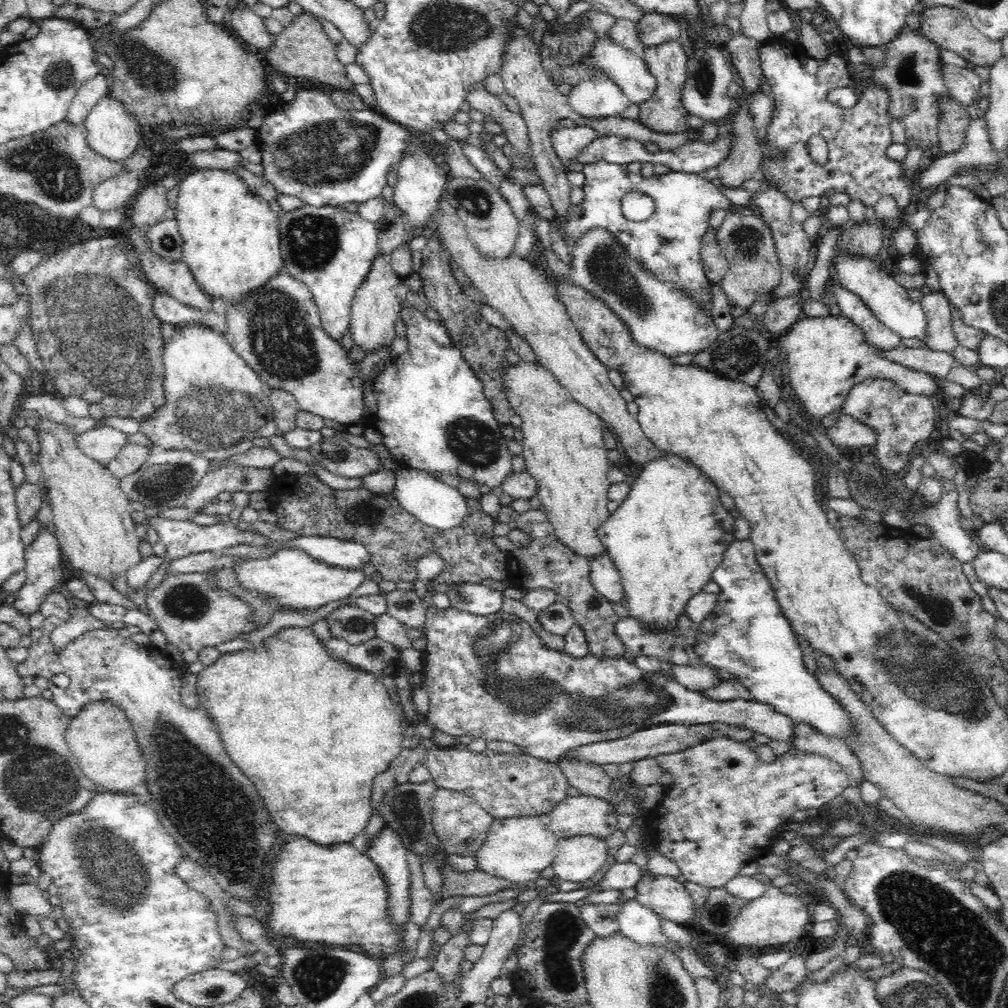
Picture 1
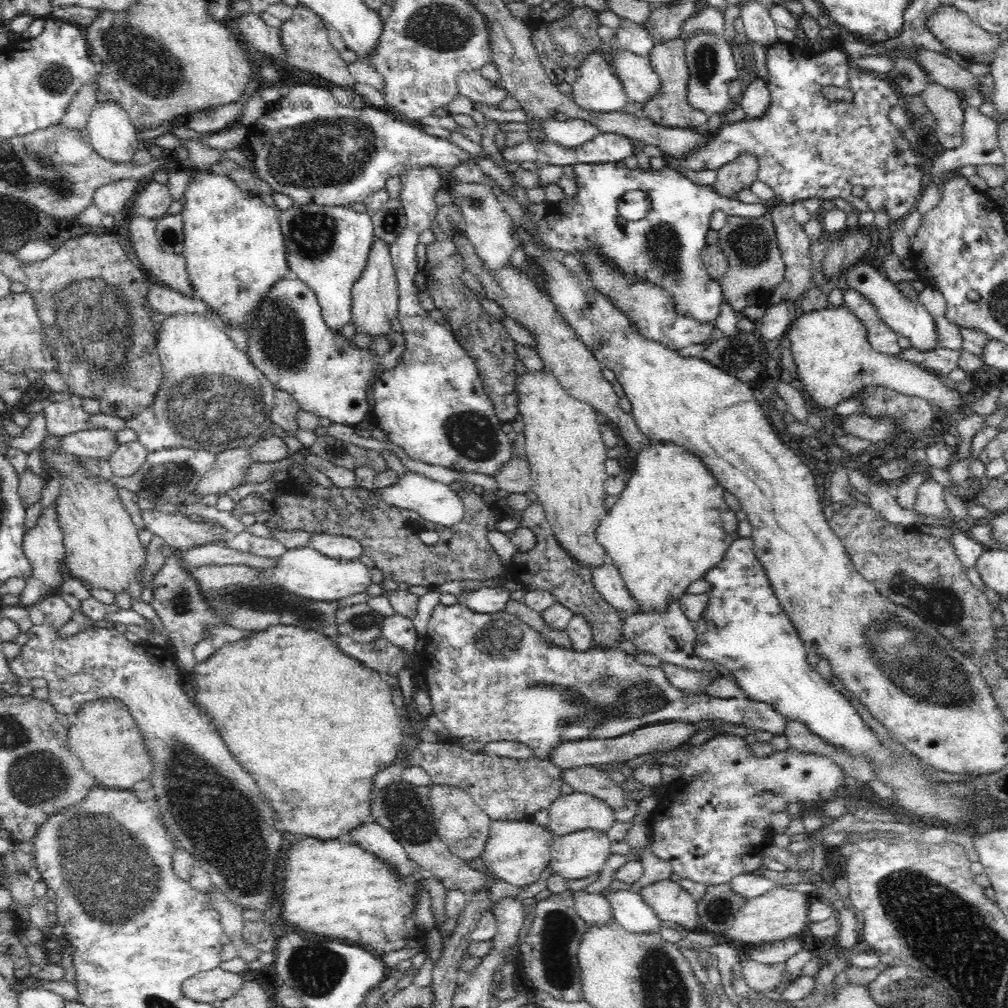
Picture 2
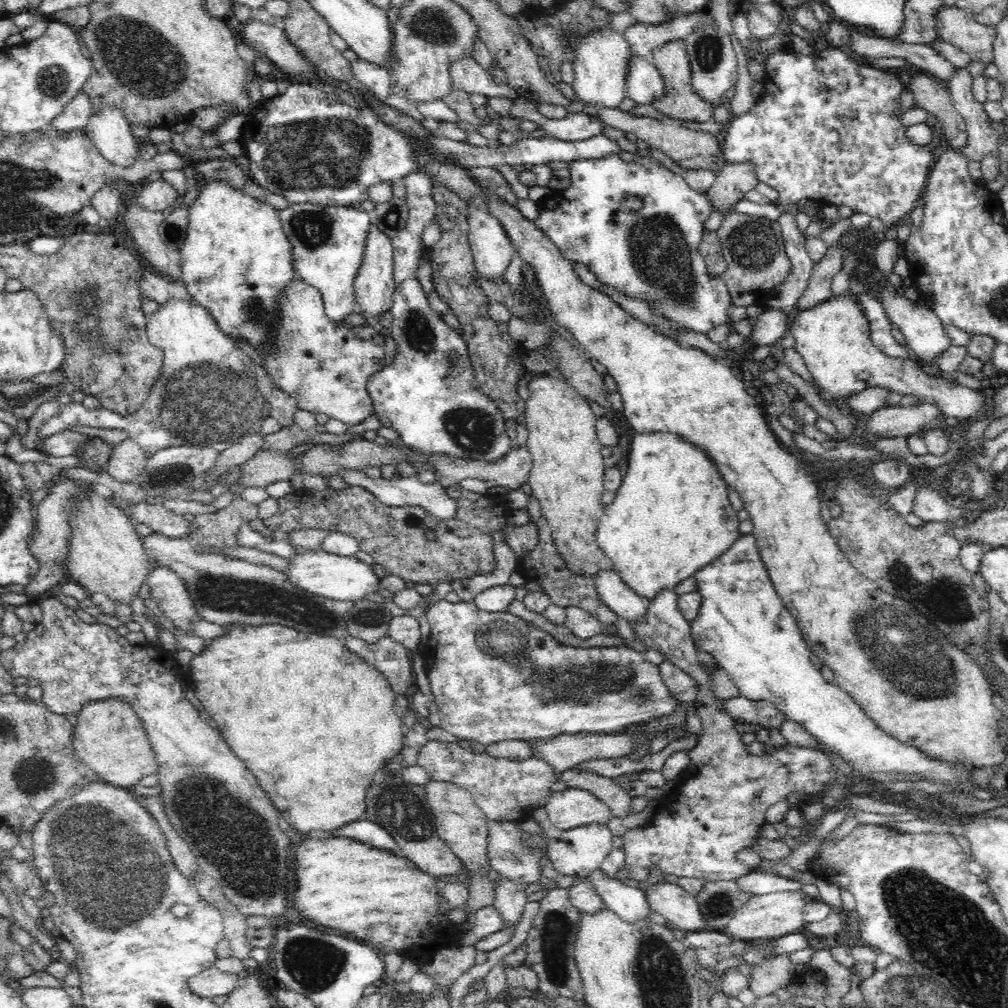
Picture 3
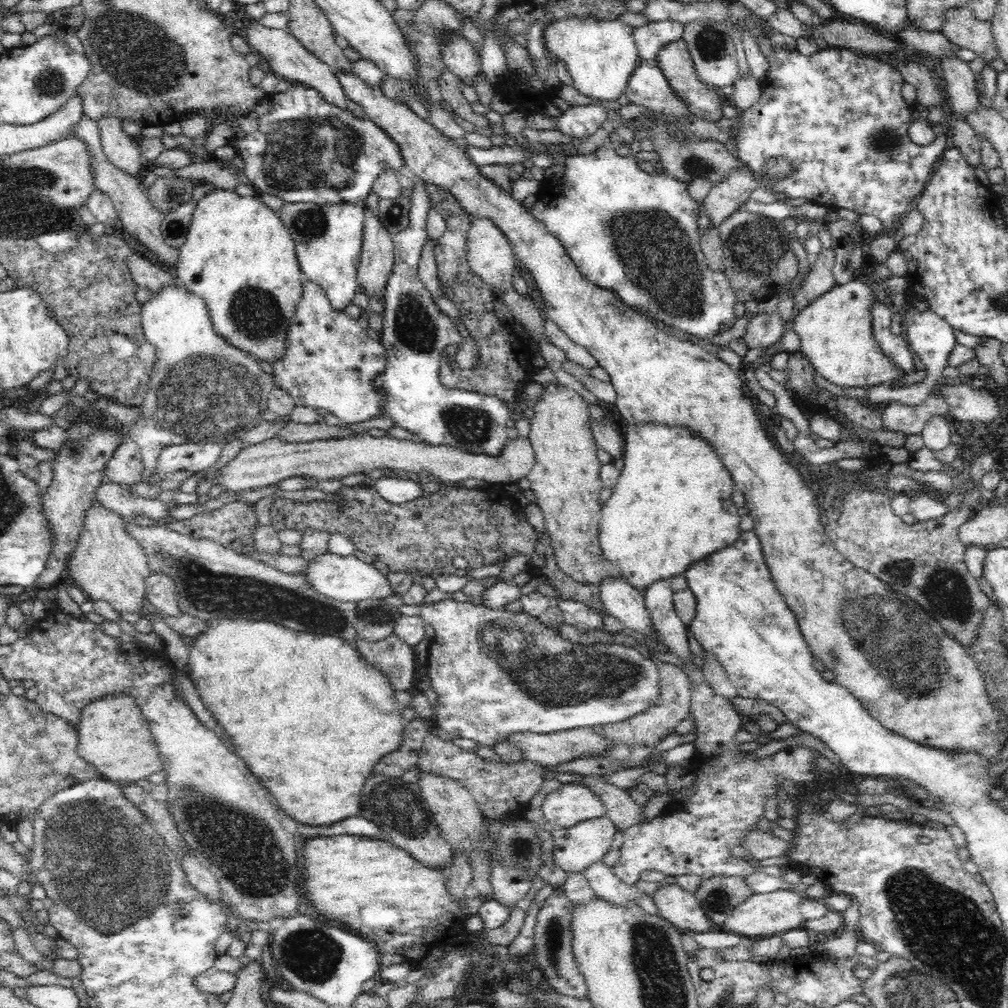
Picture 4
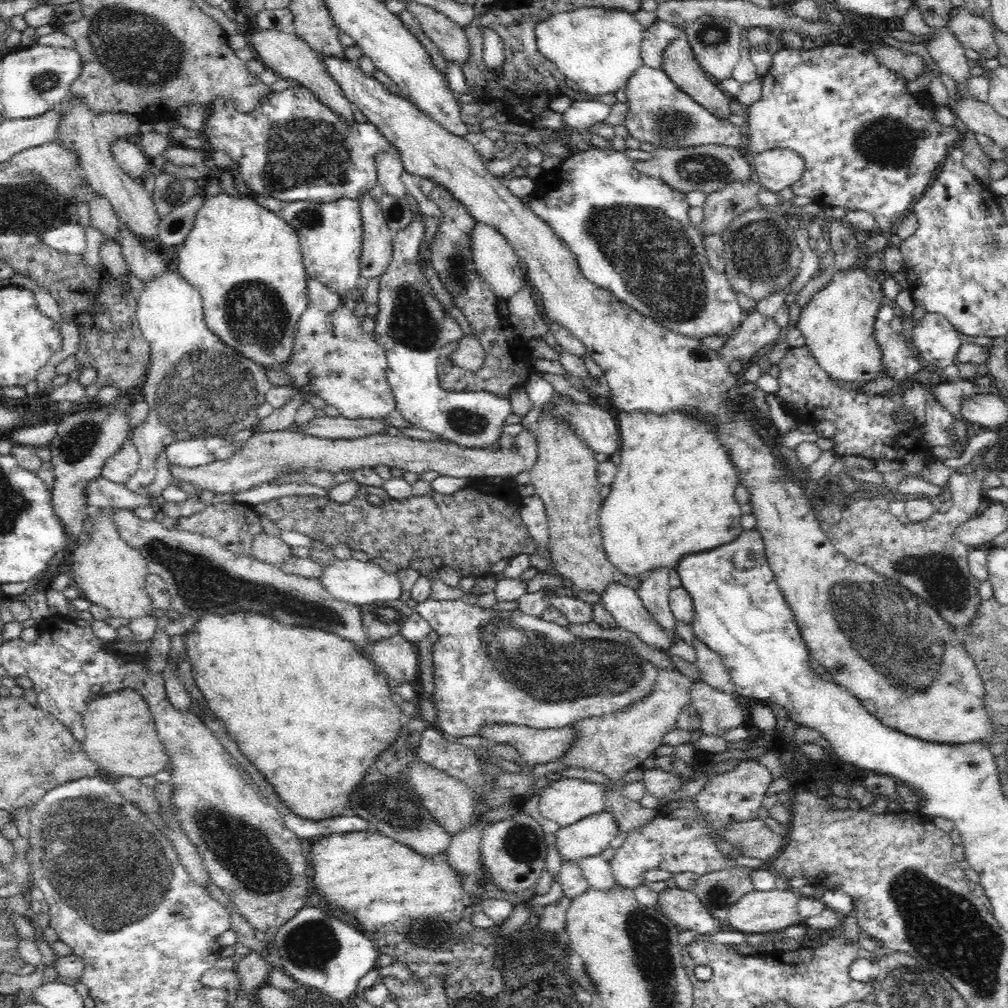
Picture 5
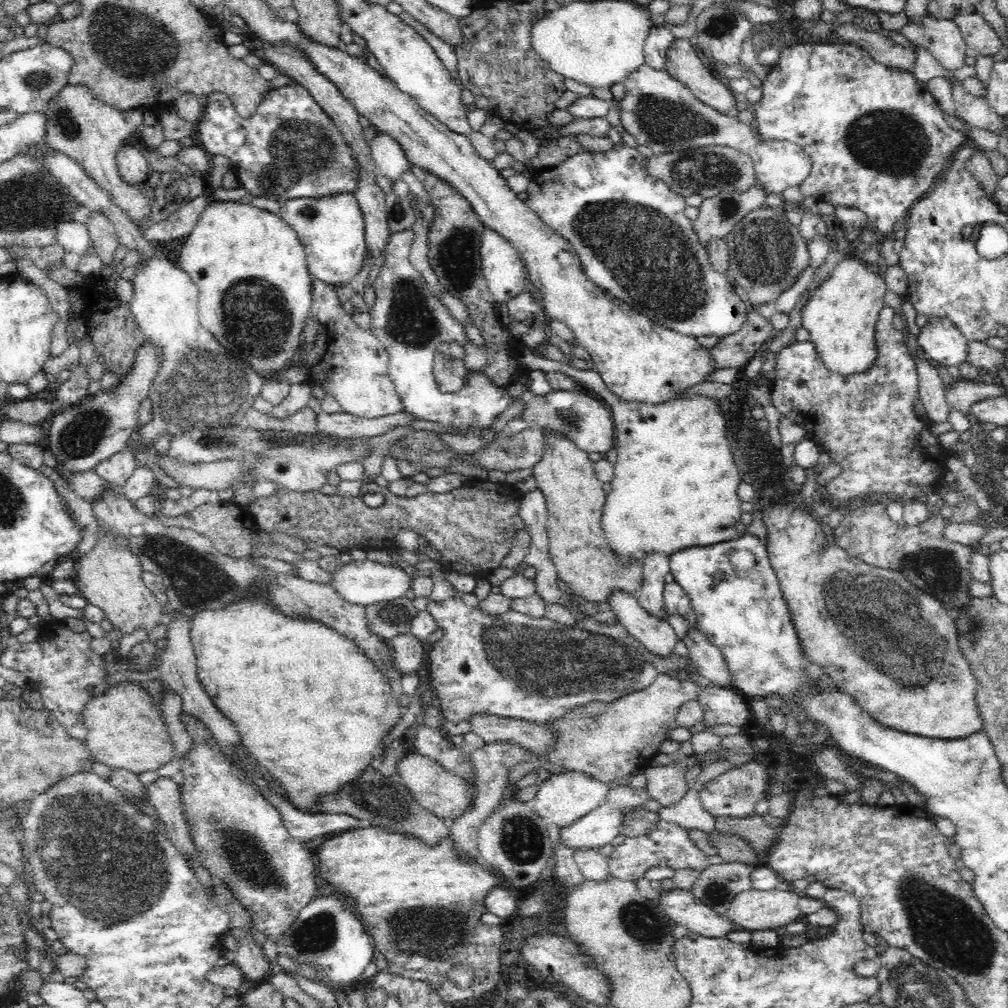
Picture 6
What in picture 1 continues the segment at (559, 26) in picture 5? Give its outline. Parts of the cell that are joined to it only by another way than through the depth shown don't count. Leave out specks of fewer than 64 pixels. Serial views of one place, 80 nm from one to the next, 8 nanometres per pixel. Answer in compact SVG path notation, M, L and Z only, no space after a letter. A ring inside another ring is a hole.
M598 69L576 84L568 99L578 116L591 120L617 117L631 104L622 90Z

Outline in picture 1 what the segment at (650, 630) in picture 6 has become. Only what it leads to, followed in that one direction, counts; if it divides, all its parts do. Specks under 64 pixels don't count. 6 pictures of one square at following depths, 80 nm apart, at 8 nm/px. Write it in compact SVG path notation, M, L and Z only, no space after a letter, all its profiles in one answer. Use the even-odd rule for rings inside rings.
M606 551L590 560L591 581L594 588L611 603L622 604L621 575Z

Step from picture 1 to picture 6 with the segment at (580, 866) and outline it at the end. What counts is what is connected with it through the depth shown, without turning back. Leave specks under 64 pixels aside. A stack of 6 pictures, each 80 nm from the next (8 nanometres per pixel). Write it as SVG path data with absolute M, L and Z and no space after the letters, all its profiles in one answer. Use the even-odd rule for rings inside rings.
M622 782L617 787L611 788L604 804L598 805L597 809L591 810L586 816L579 818L574 824L562 828L559 832L560 841L570 849L570 852L577 852L578 849L600 849L601 846L612 842L612 839L621 834L622 822L624 815L630 808L640 810L644 808L647 800L651 796L648 794L646 787L635 790L628 782Z

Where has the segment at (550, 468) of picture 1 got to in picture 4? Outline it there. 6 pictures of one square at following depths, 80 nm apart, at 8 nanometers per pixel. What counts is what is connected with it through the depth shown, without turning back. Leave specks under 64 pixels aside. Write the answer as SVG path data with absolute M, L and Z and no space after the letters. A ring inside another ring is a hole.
M562 384L558 386L544 385L544 392L540 402L534 406L532 414L532 430L530 430L530 443L535 453L535 464L527 475L531 482L531 490L536 495L537 504L542 510L546 521L546 530L551 538L551 548L554 549L558 567L576 582L587 582L599 585L604 578L623 579L619 569L608 561L599 544L599 518L603 504L600 504L600 492L604 488L600 479L602 464L598 460L598 449L594 435L590 431L590 413L588 403L578 392L572 388L566 388Z

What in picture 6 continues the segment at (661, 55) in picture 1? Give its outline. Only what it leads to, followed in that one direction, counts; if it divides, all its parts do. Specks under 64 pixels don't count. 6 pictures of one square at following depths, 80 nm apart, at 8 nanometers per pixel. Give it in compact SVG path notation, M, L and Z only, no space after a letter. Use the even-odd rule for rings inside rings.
M675 38L674 42L668 48L666 71L677 82L680 82L686 89L690 90L692 94L698 98L698 101L716 109L719 113L728 116L736 116L740 110L736 102L741 98L735 95L731 88L726 83L720 82L713 74L713 70L701 58L697 47L694 46L689 39Z

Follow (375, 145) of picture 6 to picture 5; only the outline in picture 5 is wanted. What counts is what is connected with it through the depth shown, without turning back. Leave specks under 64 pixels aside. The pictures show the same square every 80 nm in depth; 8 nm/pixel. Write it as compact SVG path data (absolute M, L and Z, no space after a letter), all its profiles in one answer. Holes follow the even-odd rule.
M392 146L390 152L382 152L377 155L377 182L384 188L385 193L396 197L404 198L407 190L406 185L401 179L405 171L402 164L401 154L396 147Z

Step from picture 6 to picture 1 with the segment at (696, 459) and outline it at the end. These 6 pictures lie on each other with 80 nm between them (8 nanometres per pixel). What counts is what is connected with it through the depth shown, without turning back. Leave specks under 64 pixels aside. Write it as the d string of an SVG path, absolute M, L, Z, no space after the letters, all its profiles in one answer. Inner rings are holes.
M664 453L662 458L645 466L632 483L626 500L598 527L598 538L621 575L622 604L628 609L629 620L636 620L653 632L678 630L688 602L713 580L714 570L722 563L727 546L735 541L735 518L723 507L720 496L721 491L714 482L708 481L695 466Z

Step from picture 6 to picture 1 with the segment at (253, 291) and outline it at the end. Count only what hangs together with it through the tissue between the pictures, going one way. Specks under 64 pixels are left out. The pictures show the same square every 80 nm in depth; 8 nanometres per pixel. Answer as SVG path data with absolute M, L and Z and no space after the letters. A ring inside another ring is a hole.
M198 168L178 182L175 220L183 240L182 260L194 275L197 285L212 298L233 301L248 291L262 286L271 275L283 270L282 253L279 250L279 216L272 211L268 201L246 186L240 175L217 168Z

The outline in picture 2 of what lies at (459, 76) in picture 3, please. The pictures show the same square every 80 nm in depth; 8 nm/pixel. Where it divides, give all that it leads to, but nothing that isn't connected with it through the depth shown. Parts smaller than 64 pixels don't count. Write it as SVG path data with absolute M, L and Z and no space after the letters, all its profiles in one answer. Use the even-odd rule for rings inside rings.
M474 70L460 74L458 91L468 97L473 104L486 104L494 109L498 109L497 106L509 96L503 88L494 88L486 76Z

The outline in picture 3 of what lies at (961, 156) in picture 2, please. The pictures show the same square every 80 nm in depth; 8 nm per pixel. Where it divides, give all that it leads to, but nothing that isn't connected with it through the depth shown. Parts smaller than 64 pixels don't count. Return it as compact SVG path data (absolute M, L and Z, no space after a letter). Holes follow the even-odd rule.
M956 67L951 74L950 82L946 83L956 112L963 116L968 138L966 146L958 148L968 162L980 162L985 156L994 155L1000 158L997 134L990 124L990 118L984 111L983 104L974 99L972 93L973 77L966 67Z

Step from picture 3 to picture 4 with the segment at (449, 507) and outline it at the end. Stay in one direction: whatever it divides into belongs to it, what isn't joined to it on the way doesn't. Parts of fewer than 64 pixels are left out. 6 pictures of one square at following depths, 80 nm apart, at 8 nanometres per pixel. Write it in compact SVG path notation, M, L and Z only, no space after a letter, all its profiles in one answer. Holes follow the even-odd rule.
M385 477L376 479L368 486L373 486L381 498L394 505L412 502L416 498L428 498L430 496L428 492L422 489L420 482L417 483L412 481L412 479L404 480Z

